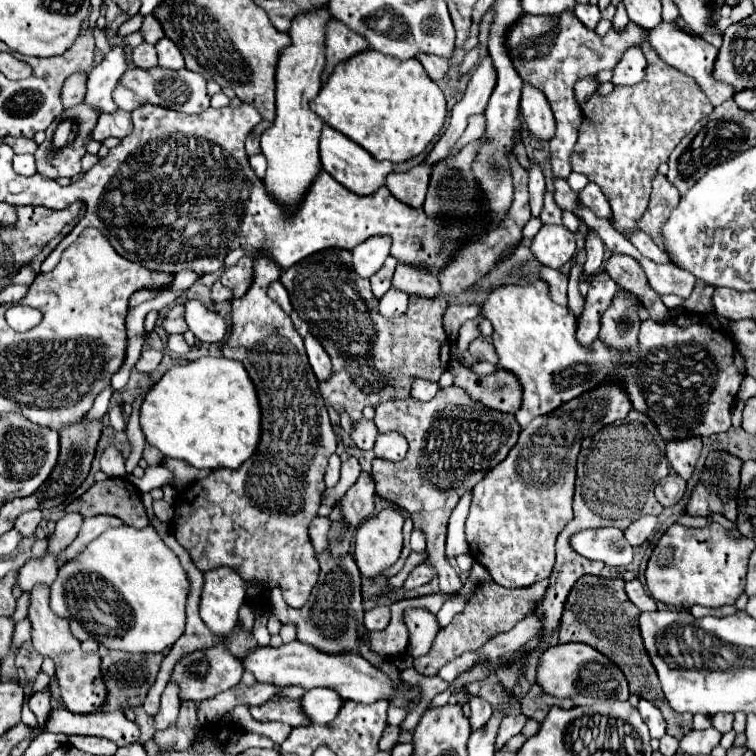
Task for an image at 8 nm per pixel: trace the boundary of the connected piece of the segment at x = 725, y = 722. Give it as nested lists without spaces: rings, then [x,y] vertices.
[[[715,714],[713,718],[711,718],[711,722],[713,722],[713,728],[717,728],[719,732],[729,732],[731,730],[731,726],[733,726],[733,714]]]

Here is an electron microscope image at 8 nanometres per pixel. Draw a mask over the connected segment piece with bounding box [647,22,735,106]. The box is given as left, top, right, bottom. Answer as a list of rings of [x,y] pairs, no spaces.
[[[661,22],[661,26],[657,26],[655,30],[649,30],[649,36],[647,36],[647,42],[655,48],[655,52],[659,54],[661,60],[665,60],[669,66],[681,70],[683,74],[691,76],[697,86],[701,88],[701,92],[707,94],[709,102],[713,106],[719,106],[723,104],[725,100],[733,98],[733,86],[725,84],[725,82],[717,82],[713,78],[713,66],[715,66],[715,60],[717,60],[717,54],[719,50],[715,46],[711,46],[709,42],[705,42],[701,36],[695,36],[695,34],[687,34],[685,30],[681,30],[677,24],[667,24],[667,22]]]

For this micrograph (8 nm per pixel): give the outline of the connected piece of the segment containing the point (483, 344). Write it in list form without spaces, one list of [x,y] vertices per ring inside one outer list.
[[[487,336],[475,338],[475,340],[469,344],[469,352],[471,352],[473,360],[477,360],[477,362],[485,360],[485,362],[497,364],[497,352],[493,350],[493,342],[491,342],[491,338],[487,338]]]

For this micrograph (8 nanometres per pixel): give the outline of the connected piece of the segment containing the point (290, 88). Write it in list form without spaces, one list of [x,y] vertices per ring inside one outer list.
[[[323,8],[313,14],[301,14],[289,30],[291,46],[283,50],[277,66],[277,118],[269,130],[261,134],[261,154],[267,158],[265,190],[285,206],[297,206],[305,190],[313,186],[313,178],[321,172],[319,136],[323,122],[309,108],[309,102],[321,90],[321,70],[325,66],[325,26],[331,14]]]

